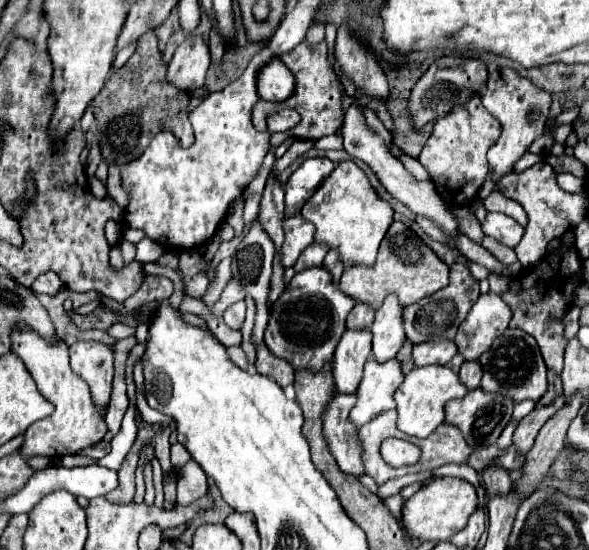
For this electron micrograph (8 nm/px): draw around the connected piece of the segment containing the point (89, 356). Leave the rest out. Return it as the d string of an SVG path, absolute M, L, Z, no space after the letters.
M86 340L70 346L70 362L78 376L86 380L92 392L92 400L102 414L106 414L112 388L112 346Z

